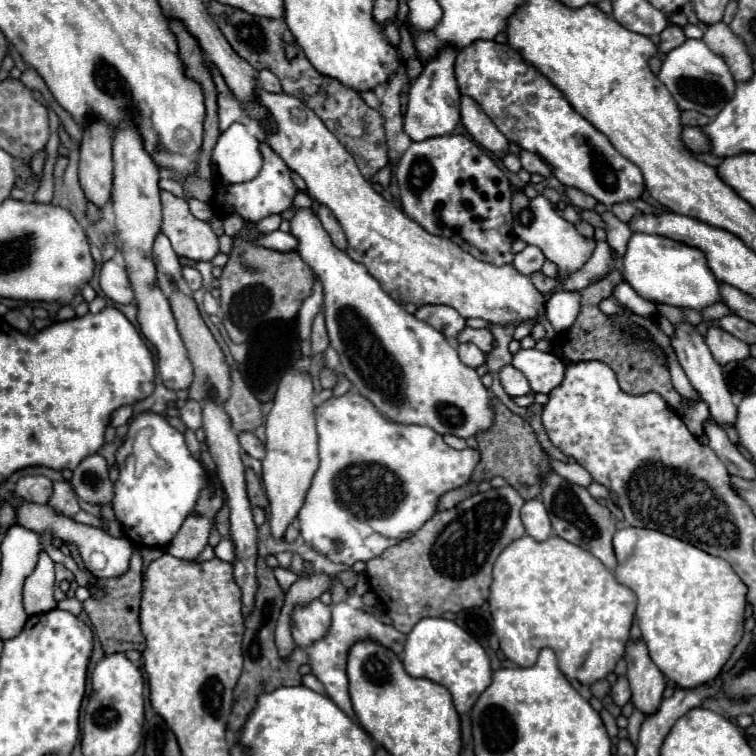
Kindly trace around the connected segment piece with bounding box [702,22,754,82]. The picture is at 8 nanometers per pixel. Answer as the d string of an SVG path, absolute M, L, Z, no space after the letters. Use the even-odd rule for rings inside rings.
M724 22L708 26L702 40L704 40L704 44L708 44L708 48L712 52L716 52L718 56L724 58L724 62L728 64L736 82L744 82L754 76L752 58L746 50L744 42L738 36L734 36Z

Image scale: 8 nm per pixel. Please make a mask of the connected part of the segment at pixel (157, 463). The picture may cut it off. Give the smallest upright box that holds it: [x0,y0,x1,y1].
[112,412,208,546]

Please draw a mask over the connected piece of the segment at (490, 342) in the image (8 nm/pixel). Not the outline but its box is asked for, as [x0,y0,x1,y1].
[456,326,494,352]

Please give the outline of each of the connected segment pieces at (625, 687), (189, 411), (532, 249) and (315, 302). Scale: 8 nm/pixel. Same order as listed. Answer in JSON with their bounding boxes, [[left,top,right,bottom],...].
[[612,676,632,706],[180,400,202,430],[512,246,546,276],[298,278,322,356]]

